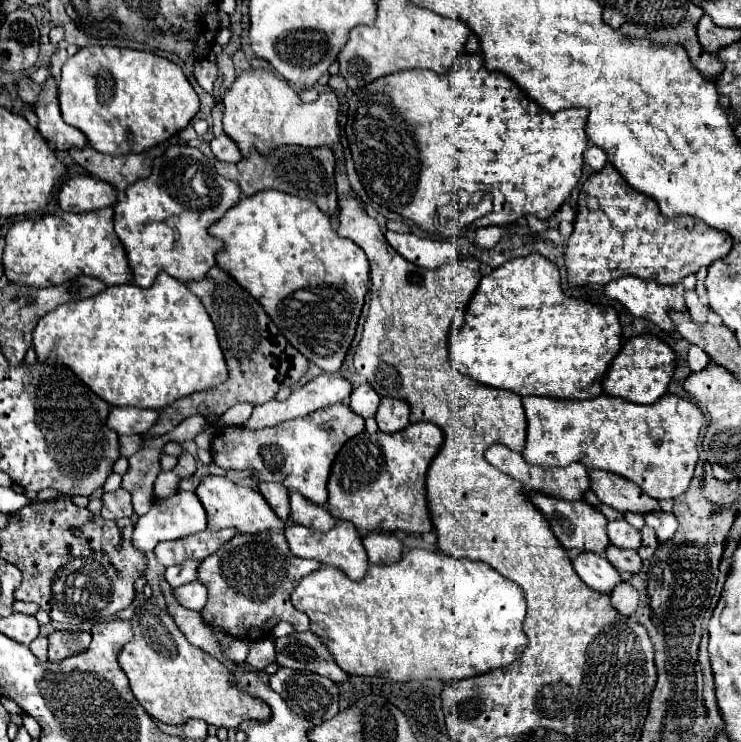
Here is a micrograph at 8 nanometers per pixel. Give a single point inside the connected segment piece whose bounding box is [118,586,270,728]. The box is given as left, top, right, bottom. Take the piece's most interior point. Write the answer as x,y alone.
174,681

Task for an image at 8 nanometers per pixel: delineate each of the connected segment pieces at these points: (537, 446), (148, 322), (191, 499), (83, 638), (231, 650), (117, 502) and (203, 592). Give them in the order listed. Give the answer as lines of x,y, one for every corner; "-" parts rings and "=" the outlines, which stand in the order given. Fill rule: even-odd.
602,394
586,402
526,396
522,404
528,422
526,446
522,450
524,460
544,468
568,466
572,462
582,462
586,468
598,468
588,470
588,476
592,476
592,490
600,502
614,510
638,514
654,512
660,510
656,500
678,498
688,490
698,460
696,440
704,426
704,416
694,402
664,394
654,404
642,406
=
166,272
158,274
152,288
118,284
108,286
102,294
86,300
60,304
60,308
54,308
48,316
38,320
34,330
34,350
38,360
68,366
112,406
164,408
182,396
208,390
228,378
228,366
208,312
204,312
204,306
192,296
192,292
188,292
184,282
178,282
=
178,490
176,494
168,496
168,498
156,498
152,508
138,518
136,526
134,526
134,536
132,536
132,544
136,548
140,548
142,552
154,550
158,542
162,540
176,540
182,536
190,536
196,532
202,532
206,528
206,512
198,500
198,496
194,492
188,490
=
52,632
48,636
48,642
48,660
58,662
84,652
90,644
90,632
=
234,638
234,640
232,640
232,644
228,646
226,654
228,654
228,656
234,660
234,662
244,664
244,662
246,662
246,658
248,658
248,642
=
118,488
116,492
104,492
102,496
104,508
102,516
106,520
118,520
124,516
132,516
132,502
130,502
130,492
124,488
=
196,580
192,584
184,584
180,588
174,590
174,596
176,600
184,606
184,608
190,608
190,610
202,610
204,604
206,604
206,598
208,598
208,590
206,586

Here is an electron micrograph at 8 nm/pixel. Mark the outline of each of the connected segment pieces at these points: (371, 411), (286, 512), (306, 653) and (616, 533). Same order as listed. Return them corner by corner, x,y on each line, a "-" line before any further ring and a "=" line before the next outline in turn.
360,384
358,388
354,388
352,396
350,396
350,408
360,414
362,418
370,418
376,414
378,404
380,404
380,396
374,392
374,388
370,384
=
260,482
260,494
266,498
270,508
276,516
286,522
290,518
290,502
288,502
288,488
278,482
=
310,630
276,638
274,644
276,644
276,662
280,666
288,666
302,672
316,672
328,676
336,684
346,682
350,678
344,670
340,670
340,666
330,656
328,648
=
622,518
608,524
608,538
610,538
610,544
614,544
618,548
638,550
638,546
640,546
640,530
632,528

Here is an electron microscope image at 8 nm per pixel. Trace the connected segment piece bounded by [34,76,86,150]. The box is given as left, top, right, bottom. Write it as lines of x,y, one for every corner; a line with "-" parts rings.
50,76
44,86
42,86
42,92
34,104
34,112
38,116
38,130
40,134
54,142
58,150
70,150
72,146
76,148
82,148
86,146
86,136
68,126
62,116
60,116
60,108
58,108
58,86
56,86
56,80
54,76

